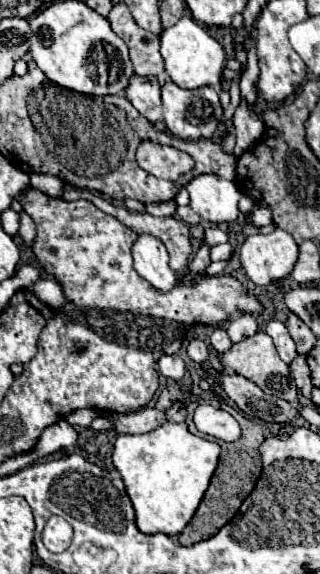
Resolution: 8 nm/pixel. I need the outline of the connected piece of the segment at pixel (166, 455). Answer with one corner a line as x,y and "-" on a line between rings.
165,422
147,434
117,436
111,460
121,474
127,496
135,508
137,528
143,534
181,534
209,486
217,458
219,444
191,434
187,424

